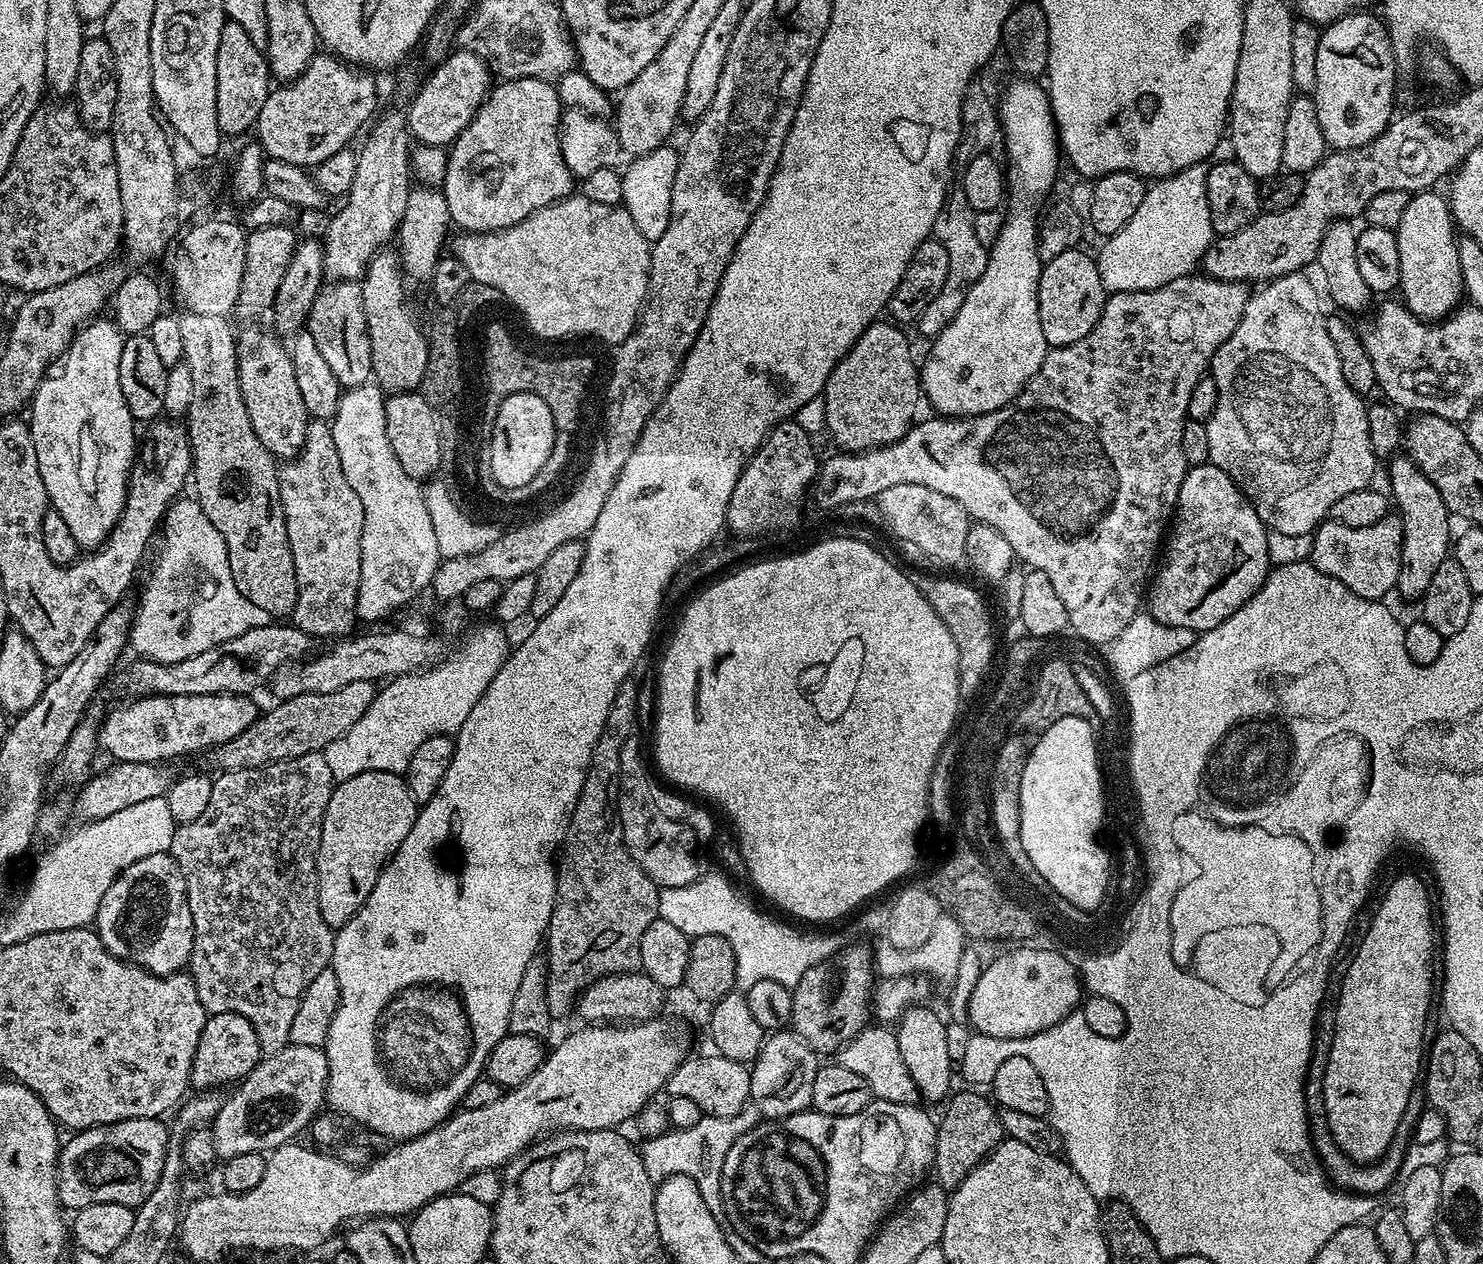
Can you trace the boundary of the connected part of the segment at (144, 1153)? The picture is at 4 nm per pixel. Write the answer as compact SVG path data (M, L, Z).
M130 1118L117 1124L103 1124L97 1128L86 1128L63 1141L60 1156L56 1159L56 1192L61 1205L68 1210L79 1210L94 1206L98 1202L114 1202L135 1209L158 1186L162 1166L168 1149L169 1125L160 1118Z

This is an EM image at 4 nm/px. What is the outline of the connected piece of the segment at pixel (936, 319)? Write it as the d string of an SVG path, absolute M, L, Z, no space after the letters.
M945 202L942 210L938 210L938 218L934 218L932 236L938 242L942 242L942 246L946 246L950 266L946 270L946 283L942 286L942 290L938 290L938 298L934 298L934 302L930 302L926 310L922 310L918 321L921 334L928 336L927 338L935 338L954 318L954 314L962 310L962 302L966 302L966 294L970 286L974 286L974 282L982 278L988 265L988 249L982 246L982 242L978 242L978 237L974 234L975 217L976 213L968 204Z

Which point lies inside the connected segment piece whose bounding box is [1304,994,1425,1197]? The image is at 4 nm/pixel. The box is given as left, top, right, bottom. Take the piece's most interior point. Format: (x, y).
(1364, 1179)

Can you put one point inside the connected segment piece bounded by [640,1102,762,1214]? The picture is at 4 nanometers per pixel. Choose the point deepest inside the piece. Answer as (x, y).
(698, 1153)

